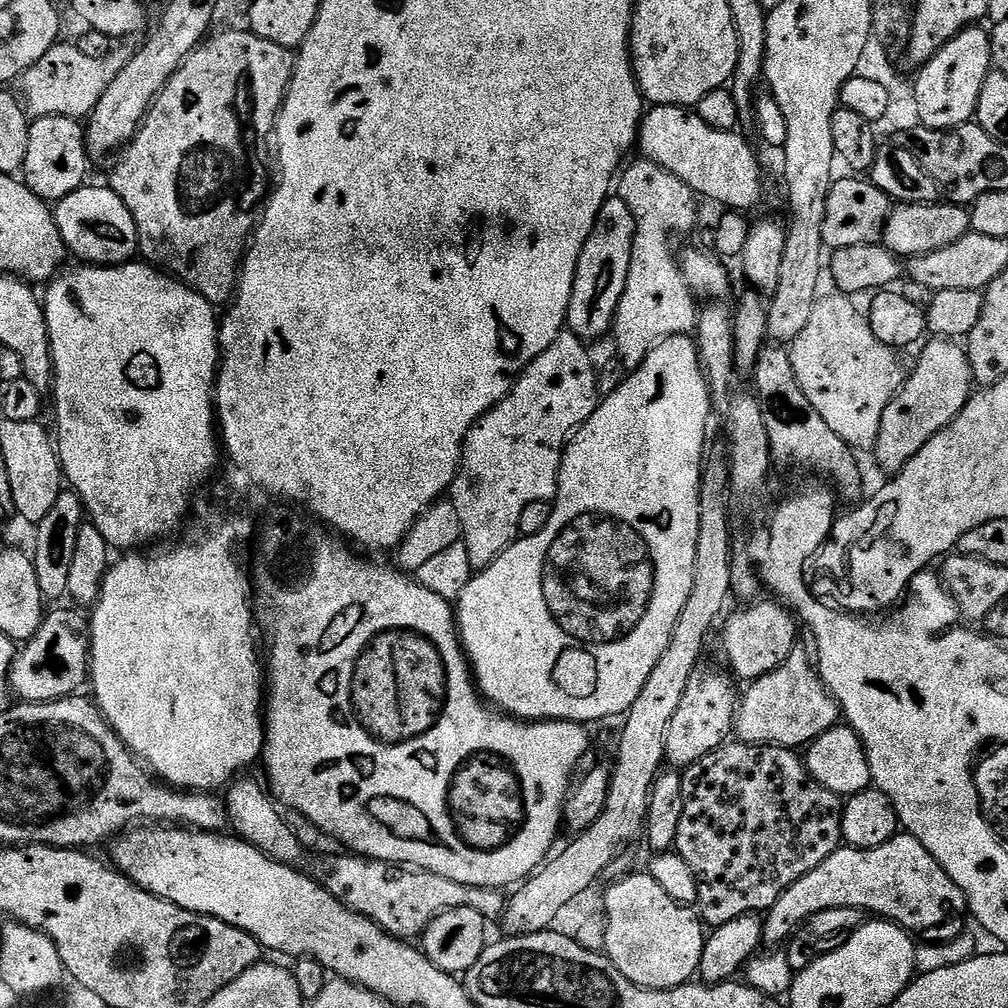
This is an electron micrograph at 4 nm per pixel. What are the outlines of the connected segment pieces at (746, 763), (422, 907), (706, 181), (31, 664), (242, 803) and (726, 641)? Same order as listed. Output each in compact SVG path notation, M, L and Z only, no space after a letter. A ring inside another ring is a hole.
M725 742L710 754L706 754L701 760L696 760L683 769L682 798L684 805L682 806L682 818L678 822L674 850L680 855L682 862L686 862L686 866L690 866L690 871L694 873L694 878L698 882L698 898L696 899L698 915L709 929L726 926L726 922L734 922L734 918L767 913L768 909L774 906L774 902L778 902L778 898L782 898L782 894L786 894L786 890L790 890L790 886L794 886L794 882L798 882L798 878L810 874L810 870L814 870L814 866L822 866L822 862L826 862L826 858L830 858L830 854L834 854L836 849L841 847L841 797L826 790L826 786L822 786L816 781L809 774L807 763L801 757L799 760L796 756L799 755L793 749L780 748L777 744L750 745Z
M343 854L344 856L320 856L312 864L311 875L319 879L320 884L334 898L341 900L352 912L359 916L370 918L384 932L389 932L398 940L412 942L423 937L428 929L428 923L435 916L446 910L458 910L469 908L478 910L478 914L484 916L485 921L499 921L504 915L506 896L503 891L490 888L475 888L466 886L462 882L453 882L451 878L442 878L442 874L430 874L421 868L410 868L398 864L387 864L381 860L368 860L365 856L355 854Z
M657 104L645 111L640 121L638 148L643 159L662 166L674 178L686 182L697 197L725 204L728 210L756 208L764 196L764 176L760 173L760 160L752 144L739 131L723 132L706 126L692 108L679 108L677 104Z
M75 607L56 608L45 615L44 621L29 640L23 641L18 655L12 659L8 686L13 697L26 704L41 704L75 696L89 683L92 662L92 630L90 620Z
M237 778L227 785L226 803L228 806L228 818L230 828L239 839L253 844L264 855L289 866L299 865L299 860L304 856L304 848L296 837L296 832L288 828L284 821L285 813L278 807L277 801L266 791L265 785L256 780L243 780ZM277 808L277 809L276 809ZM280 812L281 813L280 813ZM236 831L236 832L235 832Z
M771 603L744 606L741 612L734 613L732 617L729 615L723 621L724 633L720 636L720 644L724 647L725 658L728 659L727 667L734 673L737 681L751 682L770 674L778 666L782 666L782 662L786 662L788 652L794 646L793 617L789 609L779 603Z

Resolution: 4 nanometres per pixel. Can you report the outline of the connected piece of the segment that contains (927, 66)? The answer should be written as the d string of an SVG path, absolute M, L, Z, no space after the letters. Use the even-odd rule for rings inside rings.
M983 27L963 28L919 69L914 77L920 124L934 131L946 131L969 123L976 115L982 82L993 71L992 37Z

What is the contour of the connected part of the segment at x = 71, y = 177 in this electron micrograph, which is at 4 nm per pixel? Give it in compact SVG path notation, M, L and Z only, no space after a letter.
M37 116L29 123L22 179L39 200L55 202L85 187L89 157L84 143L85 125L65 116Z

